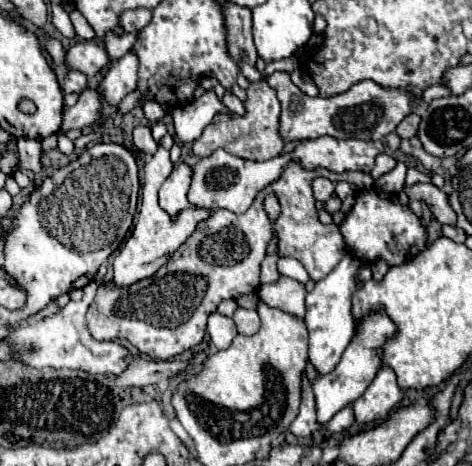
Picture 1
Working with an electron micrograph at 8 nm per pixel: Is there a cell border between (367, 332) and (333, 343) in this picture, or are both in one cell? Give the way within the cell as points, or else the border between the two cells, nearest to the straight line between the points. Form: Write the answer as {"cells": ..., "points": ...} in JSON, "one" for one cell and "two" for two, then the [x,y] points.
{"cells":"two","points":[[309,360],[310,364],[320,374],[332,372],[342,359],[342,354],[346,351],[348,344],[355,336],[356,328]]}

